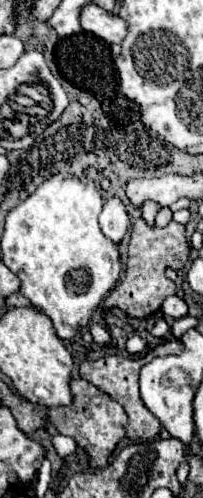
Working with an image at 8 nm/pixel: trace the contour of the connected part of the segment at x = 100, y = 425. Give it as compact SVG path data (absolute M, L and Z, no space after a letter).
M71 379L71 393L73 403L65 407L51 407L47 409L49 423L61 433L69 435L77 441L77 447L81 447L89 457L91 469L103 469L109 463L109 457L117 443L125 437L125 425L127 425L127 413L119 403L115 403L109 395L101 393L97 387L87 383L85 379Z

